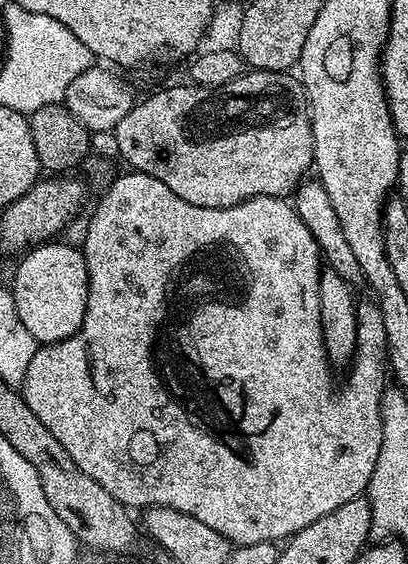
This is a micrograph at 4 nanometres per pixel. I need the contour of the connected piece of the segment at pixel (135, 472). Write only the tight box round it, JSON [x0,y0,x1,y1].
[20,172,388,546]

